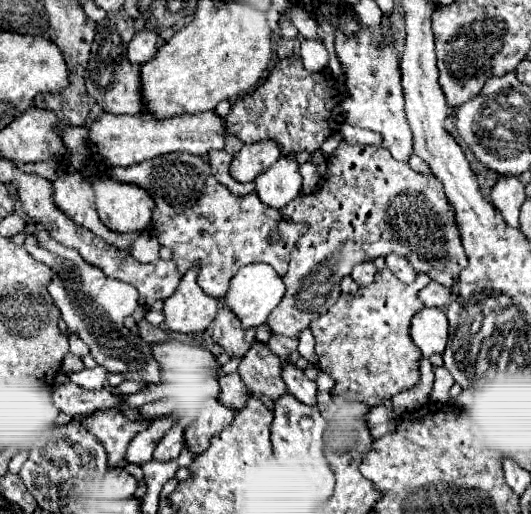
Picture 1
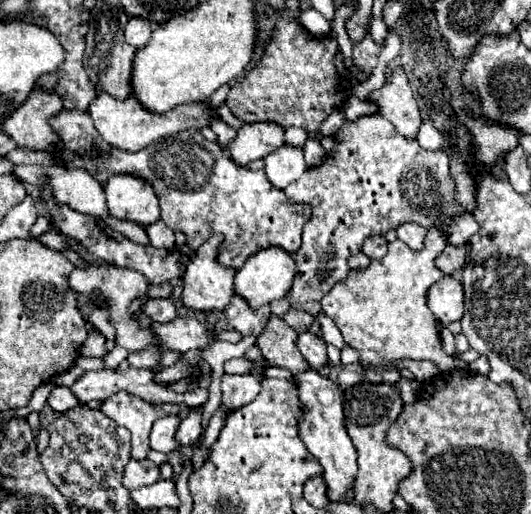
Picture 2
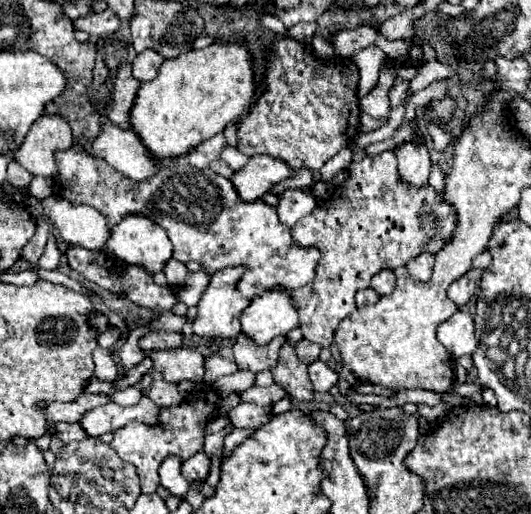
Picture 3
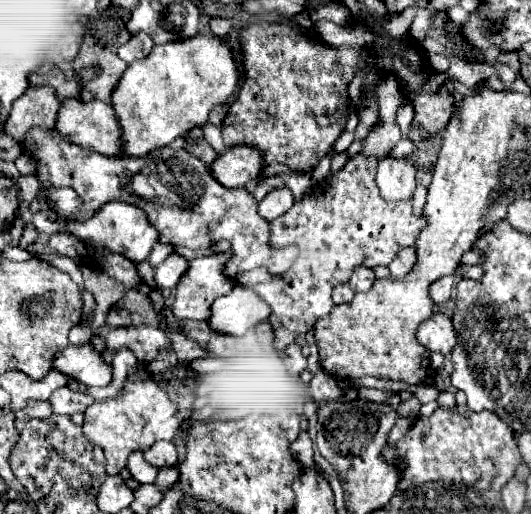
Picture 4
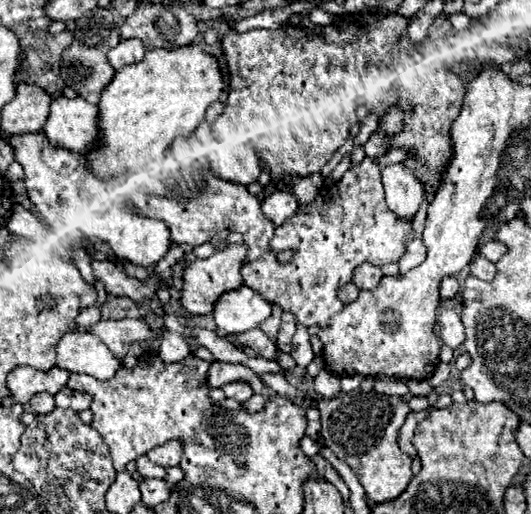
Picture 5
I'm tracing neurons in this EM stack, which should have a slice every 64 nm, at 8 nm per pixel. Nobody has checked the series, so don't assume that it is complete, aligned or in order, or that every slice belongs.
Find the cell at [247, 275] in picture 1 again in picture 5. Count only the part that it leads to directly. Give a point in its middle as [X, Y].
[238, 312]

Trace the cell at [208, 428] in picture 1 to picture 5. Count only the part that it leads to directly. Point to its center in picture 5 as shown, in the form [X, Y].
[241, 390]

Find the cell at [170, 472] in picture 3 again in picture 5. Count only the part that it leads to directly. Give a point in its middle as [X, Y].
[147, 468]

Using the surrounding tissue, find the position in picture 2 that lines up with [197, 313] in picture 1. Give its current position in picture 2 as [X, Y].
[211, 294]

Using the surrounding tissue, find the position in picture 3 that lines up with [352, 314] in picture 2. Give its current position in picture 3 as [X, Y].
[362, 347]

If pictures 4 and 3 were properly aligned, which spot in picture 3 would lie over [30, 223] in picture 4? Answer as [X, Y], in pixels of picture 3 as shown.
[49, 247]

